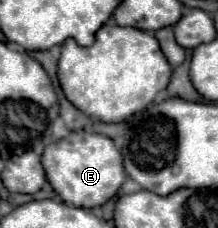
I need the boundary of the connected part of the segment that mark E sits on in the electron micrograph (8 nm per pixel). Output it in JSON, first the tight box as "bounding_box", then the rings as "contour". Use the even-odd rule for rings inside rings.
{"bounding_box":[42,132,126,208],"contour":[[[70,132],[58,144],[50,144],[42,154],[42,166],[46,170],[48,182],[52,184],[54,192],[72,206],[80,208],[96,208],[106,204],[110,198],[116,196],[120,186],[126,180],[122,154],[116,144],[102,134],[90,132]]]}

